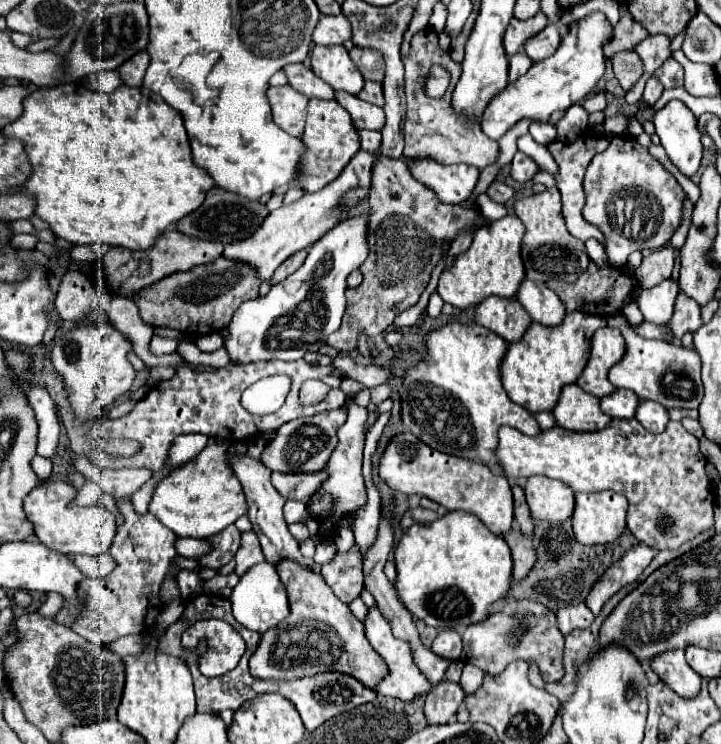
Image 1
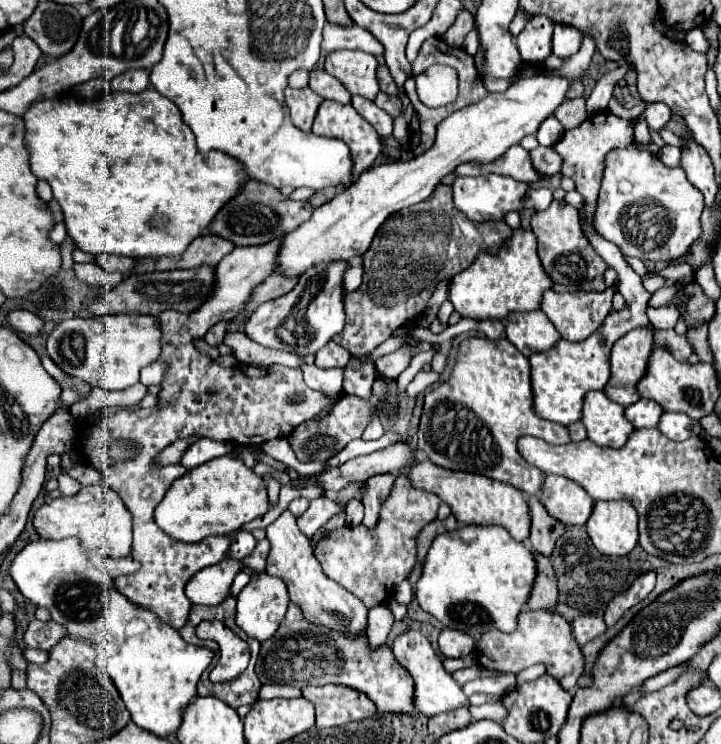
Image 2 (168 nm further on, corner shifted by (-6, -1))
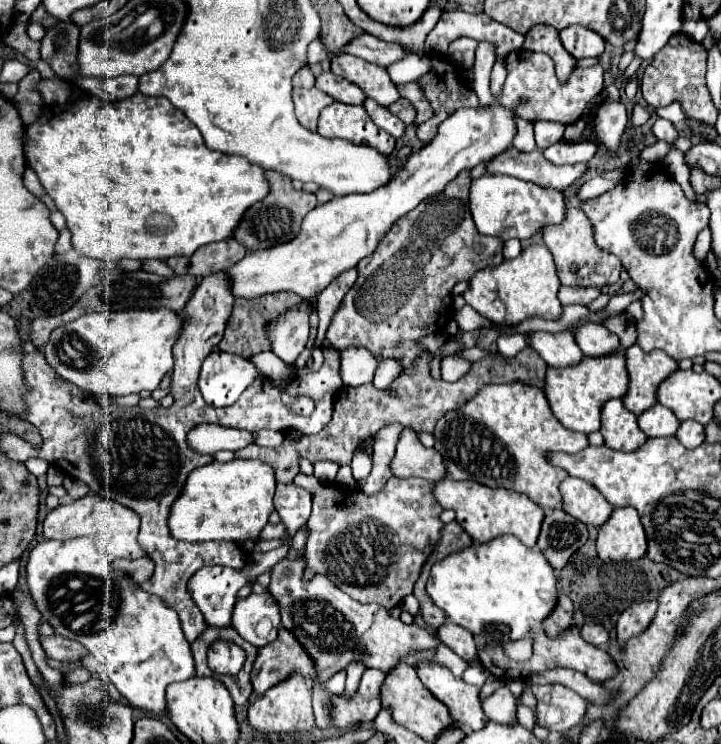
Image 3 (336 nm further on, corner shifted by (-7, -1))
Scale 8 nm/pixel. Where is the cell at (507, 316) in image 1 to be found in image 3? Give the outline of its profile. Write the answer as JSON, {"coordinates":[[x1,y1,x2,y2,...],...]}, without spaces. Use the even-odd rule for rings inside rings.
{"coordinates":[[535,331,529,337,529,345,547,361,549,367,571,367,583,361,585,353,579,349,573,333,543,333]]}

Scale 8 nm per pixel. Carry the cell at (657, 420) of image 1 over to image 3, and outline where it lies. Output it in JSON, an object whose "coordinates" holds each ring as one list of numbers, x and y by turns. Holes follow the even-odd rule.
{"coordinates":[[681,421,681,427,675,435,687,449,695,449,705,443,705,427,697,421]]}

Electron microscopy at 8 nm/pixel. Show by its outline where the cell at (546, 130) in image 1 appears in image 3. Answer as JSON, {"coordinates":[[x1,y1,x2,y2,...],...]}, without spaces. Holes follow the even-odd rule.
{"coordinates":[[535,121,535,141,537,149,543,151,547,145,555,145,557,141,563,139,565,125,561,123,551,123,551,121]]}

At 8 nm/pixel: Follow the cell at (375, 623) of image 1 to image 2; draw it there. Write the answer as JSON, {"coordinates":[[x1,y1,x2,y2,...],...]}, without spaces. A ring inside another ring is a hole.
{"coordinates":[[406,631,402,635,398,635,392,643,392,653,396,657,396,661,410,673,410,677,414,679,414,707,424,713,426,717,444,713,444,711,452,711,456,707,462,705,470,705,468,697,464,695,462,687,452,679,450,673,446,673,442,669,442,661,436,655,436,651,432,649,430,641,420,633,420,631]]}

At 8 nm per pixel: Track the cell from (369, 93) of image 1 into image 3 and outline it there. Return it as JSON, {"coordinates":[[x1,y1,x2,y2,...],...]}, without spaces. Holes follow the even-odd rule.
{"coordinates":[[399,99,397,103,393,103,393,105,389,107,389,111,395,113,395,115,397,115,403,123,407,123,407,125,413,125,413,123,415,123,417,111,415,111,415,107,413,107,407,99]]}

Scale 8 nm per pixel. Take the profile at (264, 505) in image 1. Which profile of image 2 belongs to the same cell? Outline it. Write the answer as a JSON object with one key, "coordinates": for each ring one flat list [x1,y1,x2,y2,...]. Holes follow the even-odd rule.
{"coordinates":[[288,509,274,523,270,523,266,527,266,537,272,545,270,555,268,555,266,573,276,575,286,583,290,599,304,609,306,619,310,619,314,623,328,625,332,629,350,633,350,635,366,629,366,613,368,613,366,605,358,597,348,593,342,585,338,585,336,581,330,581,330,577,324,575,318,559,314,557,314,549,312,549,310,539,300,533,300,529,296,527,296,517],[328,611,342,613,346,617,346,621,344,623,336,621,332,615,328,615]]}

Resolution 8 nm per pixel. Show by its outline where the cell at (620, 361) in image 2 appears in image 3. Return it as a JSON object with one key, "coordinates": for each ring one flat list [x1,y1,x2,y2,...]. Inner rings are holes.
{"coordinates":[[637,345,625,349,627,371,629,371,629,391,623,397,623,405,641,415,657,403,655,389,679,369,673,357,667,357,663,351,643,353]]}

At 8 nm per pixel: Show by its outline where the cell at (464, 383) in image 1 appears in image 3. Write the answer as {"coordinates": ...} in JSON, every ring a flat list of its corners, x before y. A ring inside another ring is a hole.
{"coordinates":[[521,383,485,385,461,409,439,419,433,435,437,437,435,449,443,457,451,479,475,479,493,489,505,487,525,493,545,511,563,507,559,483,567,477,567,471,551,465,547,455,579,453,589,445,587,435,559,425,543,391]]}

